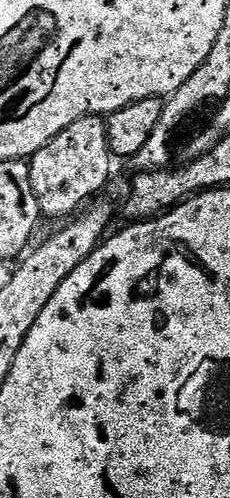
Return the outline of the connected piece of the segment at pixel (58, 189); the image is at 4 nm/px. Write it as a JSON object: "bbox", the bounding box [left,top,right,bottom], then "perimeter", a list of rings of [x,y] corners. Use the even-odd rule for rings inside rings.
{"bbox":[27,115,114,219],"perimeter":[[[85,115],[82,119],[75,119],[64,129],[68,135],[59,131],[38,154],[31,156],[32,167],[27,168],[32,182],[32,192],[36,194],[41,216],[49,215],[52,219],[74,214],[91,195],[98,194],[107,185],[108,178],[112,175],[112,162],[114,162],[114,156],[108,144],[108,130],[105,120],[101,116]]]}

